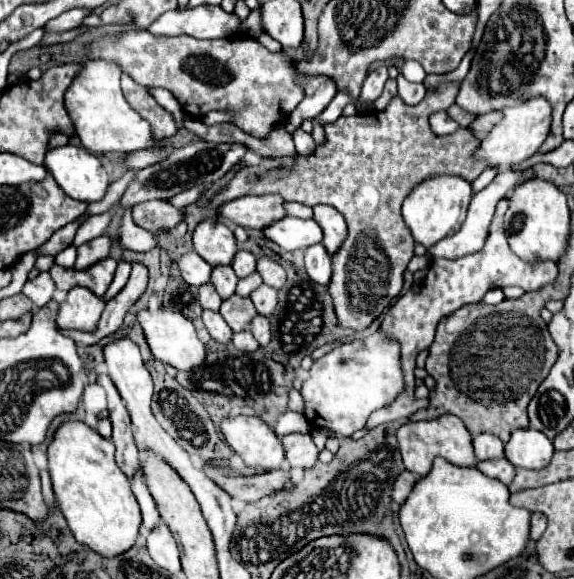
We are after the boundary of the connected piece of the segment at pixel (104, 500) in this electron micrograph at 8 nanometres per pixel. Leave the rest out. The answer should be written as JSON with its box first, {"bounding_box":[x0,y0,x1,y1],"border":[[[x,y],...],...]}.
{"bounding_box":[48,420,142,556],"border":[[[80,420],[62,422],[56,428],[54,438],[48,446],[48,470],[50,470],[58,506],[78,542],[90,546],[94,552],[98,552],[102,556],[120,554],[134,544],[140,524],[142,524],[140,508],[130,490],[130,480],[126,478],[126,474],[118,468],[118,464],[114,460],[114,444],[108,438],[100,436],[96,430],[92,430],[88,424],[84,424]]]}

